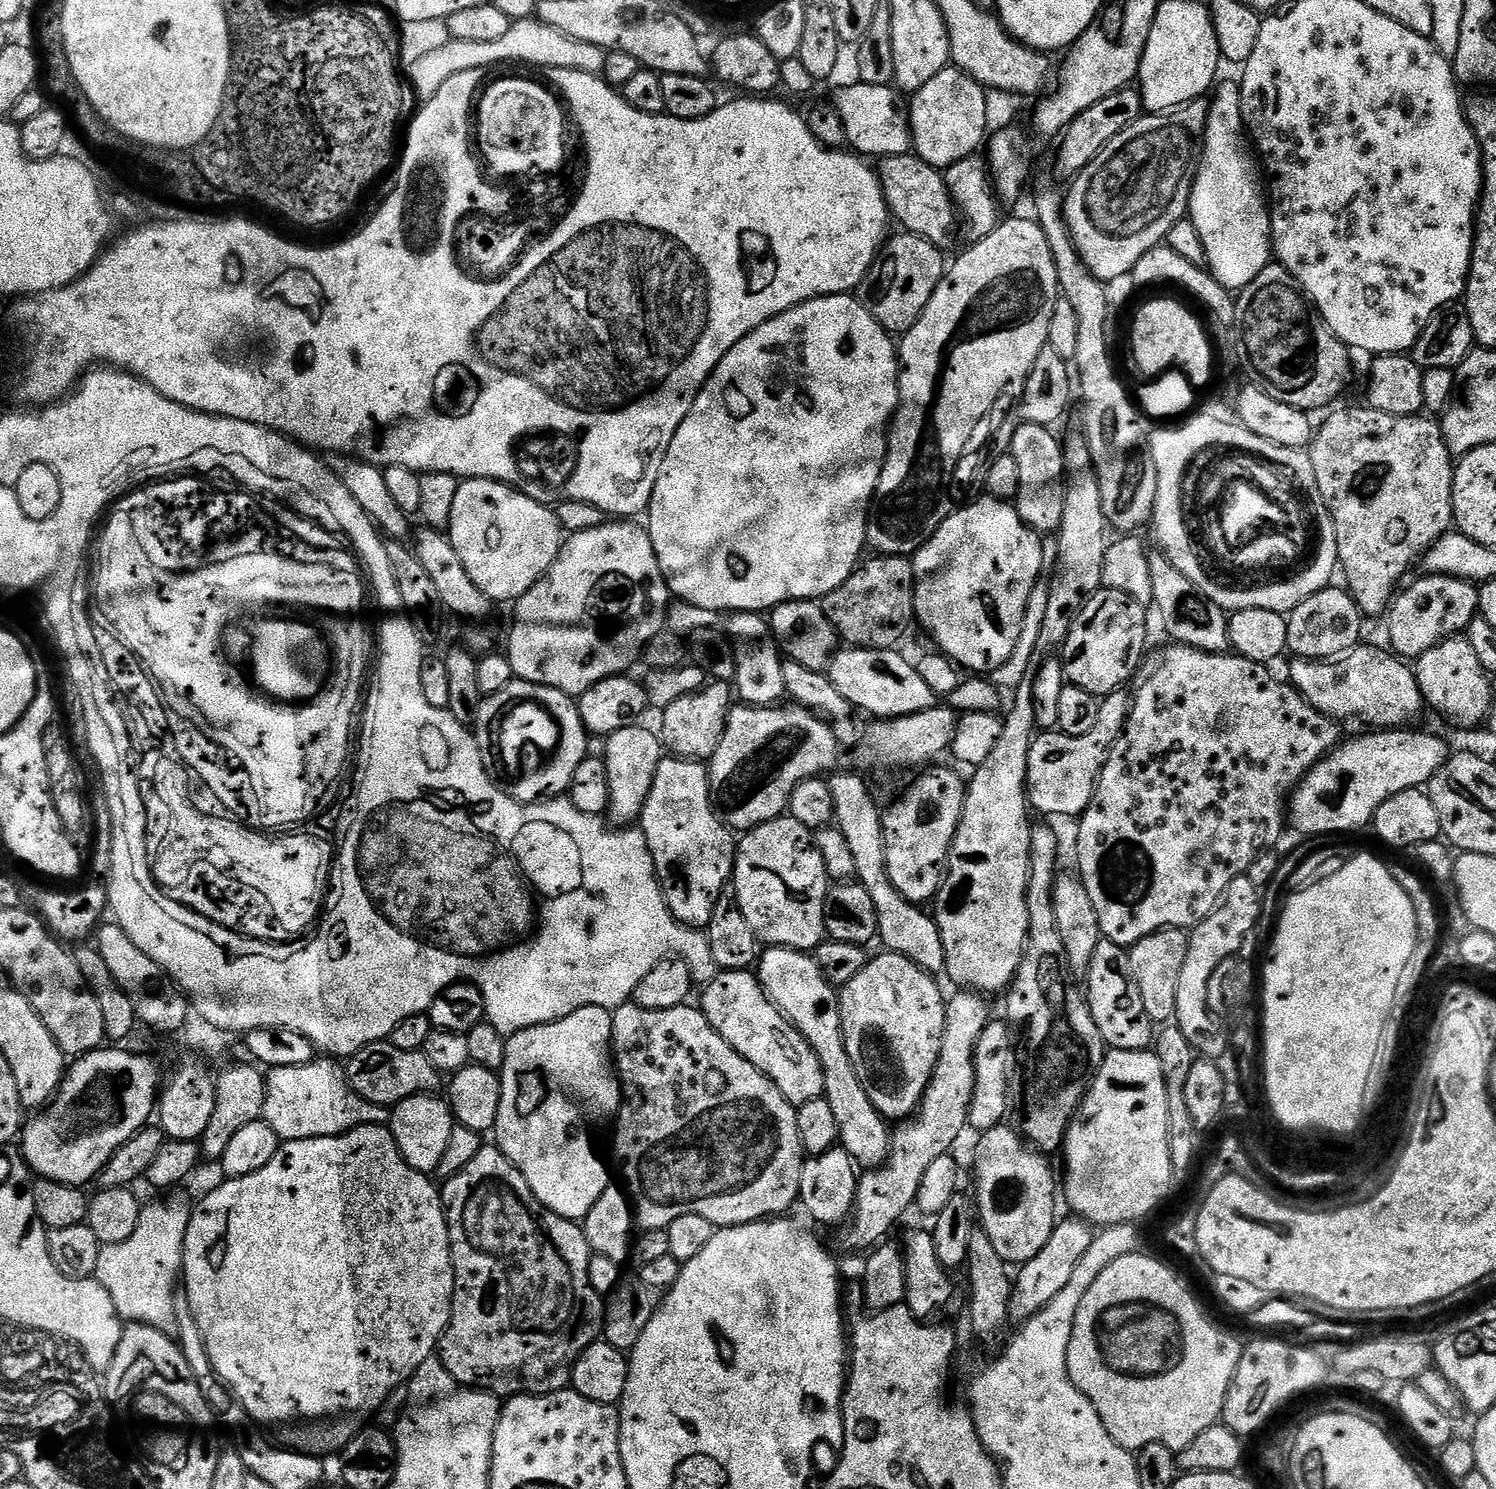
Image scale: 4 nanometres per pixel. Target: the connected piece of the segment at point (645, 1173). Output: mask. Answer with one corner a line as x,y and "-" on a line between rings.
629,1002
621,1004
612,1012
612,1055
622,1097
620,1111
614,1116
616,1133
612,1136
612,1164
610,1160
611,1171
612,1168
616,1171
616,1177
613,1180
611,1177
605,1183
602,1194
596,1199
588,1215
583,1217
582,1227
584,1237
588,1239
589,1249
597,1256
610,1258
618,1266
623,1265
623,1260
629,1259
630,1237
637,1229
664,1228
677,1210
698,1214
710,1221
717,1229
722,1229
732,1228
735,1224
753,1224
755,1220
787,1213
784,1211
794,1204
792,1187
802,1163
802,1145
796,1125
796,1108
780,1093
768,1076
761,1074
752,1063
739,1056
725,1042
714,1030
714,1026
710,1026
710,1022
704,1017
699,1007
688,1007
687,1003
682,1003
676,1008
646,1010
642,1006

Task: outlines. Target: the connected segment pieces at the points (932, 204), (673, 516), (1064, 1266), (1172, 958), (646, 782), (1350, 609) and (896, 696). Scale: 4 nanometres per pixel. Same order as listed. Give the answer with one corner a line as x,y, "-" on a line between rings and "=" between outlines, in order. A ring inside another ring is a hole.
915,154
885,156
879,164
879,187
888,204
891,219
895,223
897,220
903,231
926,238
931,244
944,246
956,228
956,220
958,224
958,213
956,205
948,196
941,173
922,162
922,158
=
855,295
816,296
771,316
753,332
747,332
718,362
696,393
688,412
676,425
675,432
671,433
659,457
660,469
657,472
655,469
650,484
646,531
654,546
658,566
664,571
668,591
673,597
723,614
763,613
788,600
816,600
832,587
831,582
837,579
836,571
839,568
840,574
844,576
852,572
861,559
860,544
854,537
848,536
848,528
854,527
856,519
865,515
865,505
871,501
876,490
876,479
880,477
882,441
898,399
898,348
894,340
892,344
892,340
893,337
861,306
=
1079,1218
1071,1219
1061,1219
1057,1223
1056,1229
1050,1234
1050,1242
1046,1242
1046,1246
1042,1250
1038,1250
1038,1254
1034,1254
1034,1258
1019,1265
1017,1272
1020,1273
1015,1273
1012,1285
1010,1308
1015,1315
1017,1312
1020,1318
1027,1318
1032,1313
1039,1312
1054,1294
1058,1294
1058,1290
1062,1290
1062,1286
1070,1278
1070,1274
1074,1274
1074,1266
1078,1266
1082,1254
1090,1246
1094,1235
1093,1229
=
1159,928
1127,949
1128,976
1134,982
1134,986
1138,986
1138,998
1142,998
1142,1010
1146,1010
1153,1025
1169,1023
1175,1017
1178,974
1181,973
1187,949
1188,932
1183,928
=
633,726
611,732
603,741
604,774
606,777
606,816
613,825
628,826
639,817
646,794
662,759
662,741
655,731
=
1329,586
1306,598
1297,608
1287,613
1287,651
1293,657
1306,661
1330,660
1361,643
1360,620
1362,613
1352,596
1343,587
=
841,647
832,653
826,675
834,682
834,690
852,704
853,709
869,712
872,718
891,718
935,708
938,696
922,682
915,663
899,656
892,648

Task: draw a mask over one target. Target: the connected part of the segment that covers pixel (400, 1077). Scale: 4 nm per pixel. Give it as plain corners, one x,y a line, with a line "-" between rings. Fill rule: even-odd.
377,1042
374,1044
365,1044
363,1048
356,1049
346,1060
346,1075
348,1084
362,1098
366,1098
371,1104
381,1106
391,1106
400,1100
405,1100
407,1096
419,1096
421,1094
432,1094
437,1091
440,1080
442,1084
442,1073
424,1057
423,1051
402,1050
398,1046
387,1042

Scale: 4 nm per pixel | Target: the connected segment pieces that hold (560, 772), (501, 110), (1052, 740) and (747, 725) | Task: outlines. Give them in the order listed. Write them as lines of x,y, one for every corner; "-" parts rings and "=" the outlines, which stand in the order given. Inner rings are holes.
513,678
494,694
483,697
474,713
476,749
486,774
496,781
498,790
519,804
534,804
545,798
556,798
567,789
578,762
589,755
589,733
584,731
577,701
560,688
=
510,78
494,83
481,93
476,110
478,120
474,122
474,132
478,134
476,146
485,165
496,173
510,176
532,170
554,172
561,166
566,114
557,95
542,86
=
1117,690
1099,701
1096,721
1094,726
1090,726
1090,730
1086,730
1086,734
1068,736
1059,730
1044,730
1033,735
1024,762
1026,795
1033,813
1076,818
1084,812
1092,791
1096,788
1100,765
1124,728
1124,719
1128,716
1129,707
1129,697
1123,691
=
780,702
775,706
741,703
739,707
733,707
725,715
720,738
711,756
707,757
706,767
708,793
712,796
712,807
716,815
729,828
743,834
749,828
757,828
767,820
774,820
781,815
789,807
792,790
798,782
831,773
839,765
836,763
840,760
840,744
832,729
835,727
827,719
798,703

